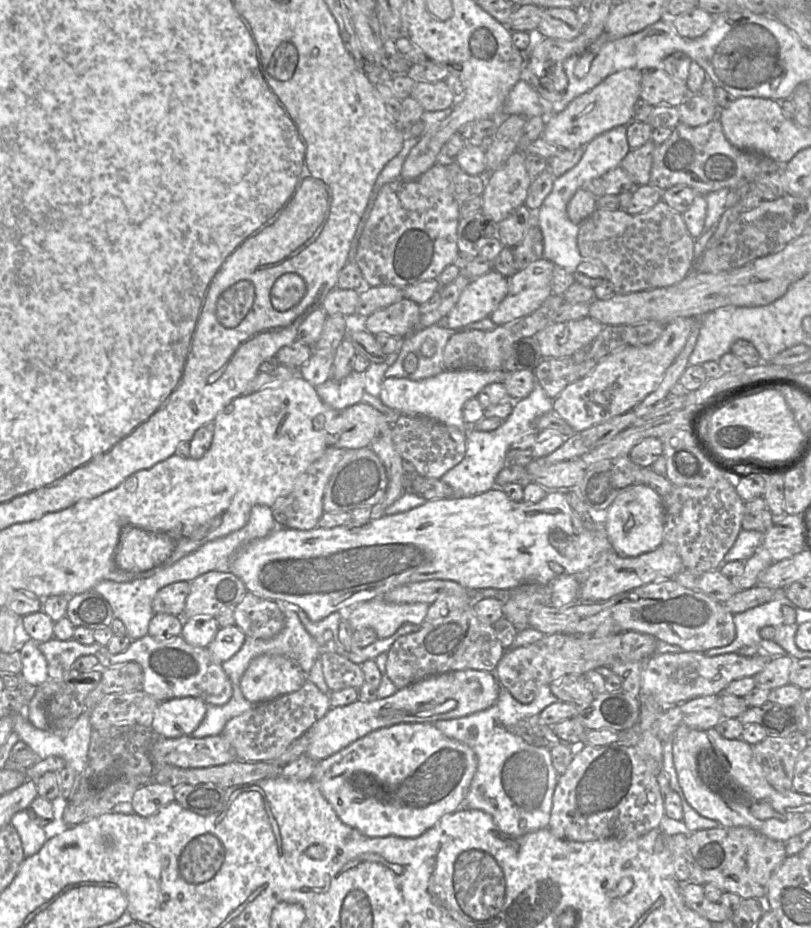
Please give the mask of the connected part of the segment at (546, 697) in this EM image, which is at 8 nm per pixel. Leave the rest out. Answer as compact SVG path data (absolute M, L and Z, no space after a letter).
M499 685L498 698L491 707L464 717L432 723L445 736L468 745L477 756L476 772L459 808L479 809L490 814L498 828L504 834L513 837L549 827L553 793L559 776L553 767L550 749L547 746L534 746L527 743L520 736L510 733L508 727L519 720L540 714L548 705L558 701L559 699L552 694L549 685L542 685L534 700L528 704L520 703L505 687Z

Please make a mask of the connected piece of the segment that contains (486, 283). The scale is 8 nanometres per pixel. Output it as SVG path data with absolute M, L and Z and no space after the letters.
M493 269L472 279L447 315L449 328L460 328L489 317L508 292L508 278Z

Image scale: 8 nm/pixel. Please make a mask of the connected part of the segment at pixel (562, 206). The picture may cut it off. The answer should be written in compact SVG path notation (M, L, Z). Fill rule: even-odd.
M620 125L598 135L586 144L580 161L570 170L555 178L551 192L534 213L535 220L543 235L542 256L571 274L575 272L577 266L584 259L577 245L579 225L574 224L569 219L567 204L575 192L583 188L586 182L597 177L603 177L608 171L620 166L621 161L631 149L626 132L626 126Z

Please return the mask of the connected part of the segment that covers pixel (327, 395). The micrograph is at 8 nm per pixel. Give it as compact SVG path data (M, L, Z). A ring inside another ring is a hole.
M352 371L341 381L329 378L315 387L321 400L337 411L362 402L365 393L365 372Z

